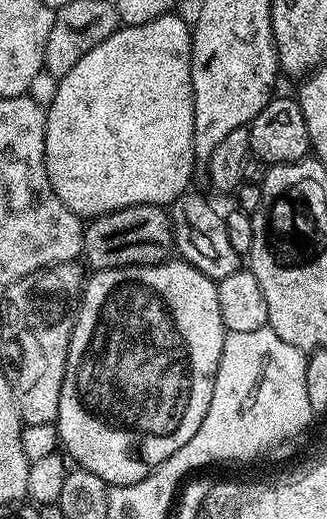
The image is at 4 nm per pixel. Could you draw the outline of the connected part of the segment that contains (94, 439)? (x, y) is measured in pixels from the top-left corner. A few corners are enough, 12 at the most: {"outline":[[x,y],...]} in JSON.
{"outline":[[179,257],[93,270],[56,431],[134,485],[198,433],[226,334]]}

